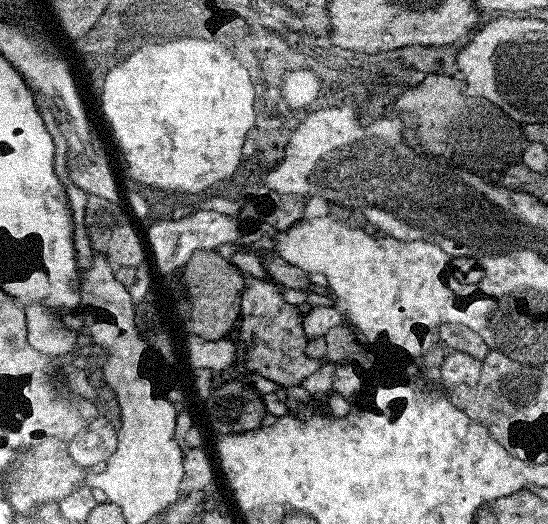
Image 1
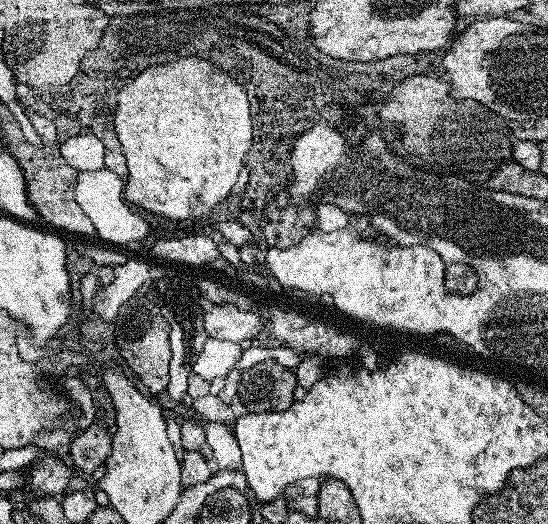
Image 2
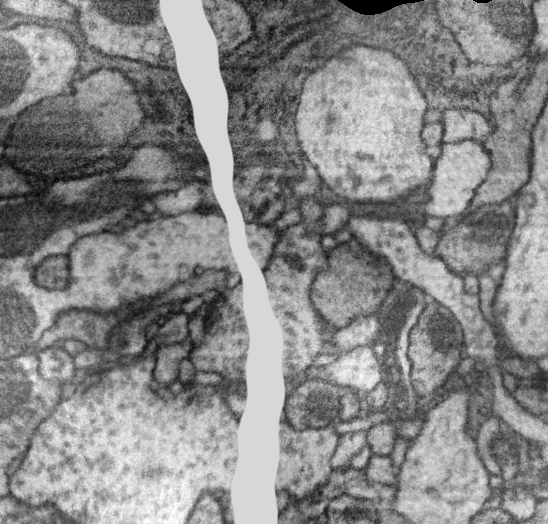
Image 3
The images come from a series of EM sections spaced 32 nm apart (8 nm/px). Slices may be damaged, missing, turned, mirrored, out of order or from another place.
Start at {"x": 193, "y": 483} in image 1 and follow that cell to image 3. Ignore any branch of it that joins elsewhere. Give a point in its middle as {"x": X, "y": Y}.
{"x": 380, "y": 470}

